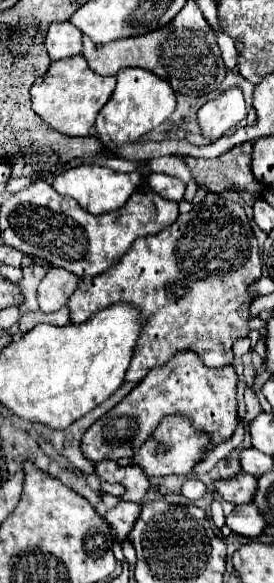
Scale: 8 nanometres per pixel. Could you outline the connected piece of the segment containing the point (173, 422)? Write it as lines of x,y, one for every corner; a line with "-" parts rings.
175,414
175,416
165,416
155,432
145,440
145,444
139,448
139,452
135,454
133,462
143,466
147,476
153,478
161,478
167,474
175,474
175,476
183,476
189,474
193,470
195,464
199,464
207,452
207,446
211,444
211,438
207,432
199,430
193,426
193,420
183,416
183,414

